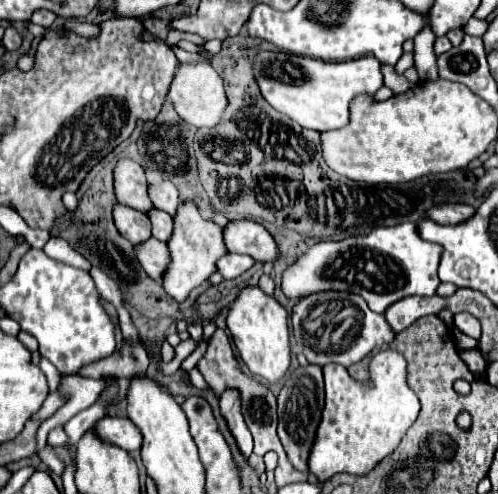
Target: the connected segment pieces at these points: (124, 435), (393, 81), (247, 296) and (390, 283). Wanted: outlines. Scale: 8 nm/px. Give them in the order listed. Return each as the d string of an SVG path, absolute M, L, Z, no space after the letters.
M104 416L92 426L94 434L112 446L118 446L126 452L140 450L142 446L142 436L134 424L130 424L128 418L116 418L116 416Z
M382 64L382 76L384 76L384 86L388 86L394 94L402 94L414 86L402 74L396 74L394 66L390 64Z
M246 286L230 304L226 326L232 334L240 358L246 362L254 376L260 376L268 382L278 382L286 374L290 366L288 314L274 296L264 294L258 286Z
M412 222L396 224L396 226L378 226L366 236L350 236L338 242L318 242L308 248L294 264L290 264L282 274L282 292L296 300L306 298L324 290L342 290L360 294L372 312L384 312L390 304L406 296L434 296L440 284L438 280L438 260L440 260L438 244L430 244L418 236L418 228Z

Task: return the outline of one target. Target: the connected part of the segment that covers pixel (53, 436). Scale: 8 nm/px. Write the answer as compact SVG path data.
M56 426L54 430L50 430L50 434L48 434L48 442L50 442L52 446L64 446L64 444L68 442L68 436L66 436L64 428L62 428L62 426Z

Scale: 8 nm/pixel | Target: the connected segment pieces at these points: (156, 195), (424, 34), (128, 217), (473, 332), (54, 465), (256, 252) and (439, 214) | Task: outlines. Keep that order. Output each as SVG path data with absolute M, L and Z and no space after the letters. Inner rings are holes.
M164 180L160 184L148 184L148 194L150 194L150 200L156 208L174 216L180 200L178 200L178 190L170 180Z
M424 28L414 38L414 66L420 74L420 80L436 80L438 78L434 40L436 40L436 36L430 32L430 28Z
M116 202L112 208L112 216L114 216L114 224L118 232L132 244L140 244L142 240L148 240L152 236L150 220L144 216L144 212L138 212L130 206Z
M454 314L454 326L464 332L466 336L472 336L478 340L480 336L480 322L470 314Z
M46 444L40 452L38 452L38 456L40 456L40 460L56 474L56 476L62 476L64 474L64 462L62 462L62 458L52 450L52 446L50 444Z
M232 220L222 230L228 252L248 254L258 262L272 262L278 258L278 248L270 232L254 220Z
M446 202L446 204L434 204L426 214L438 224L460 224L462 220L474 214L474 208L470 204Z

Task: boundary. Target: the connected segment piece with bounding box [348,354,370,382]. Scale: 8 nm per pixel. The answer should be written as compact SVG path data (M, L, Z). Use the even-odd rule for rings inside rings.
M370 354L362 360L362 362L358 362L358 364L354 364L354 366L350 366L348 368L348 374L354 378L354 380L368 380L370 378L370 372L368 372L368 364L370 364Z

